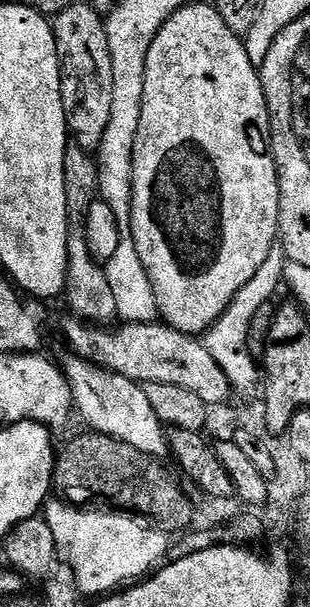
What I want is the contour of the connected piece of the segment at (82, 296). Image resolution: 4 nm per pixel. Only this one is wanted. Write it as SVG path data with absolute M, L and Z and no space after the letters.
M76 143L70 144L63 159L63 187L67 187L67 217L70 219L67 231L67 283L63 301L69 304L74 318L90 324L110 324L117 317L115 295L111 283L100 262L90 254L86 239L86 221L91 203L99 199L99 171L94 154L88 149L80 149Z

